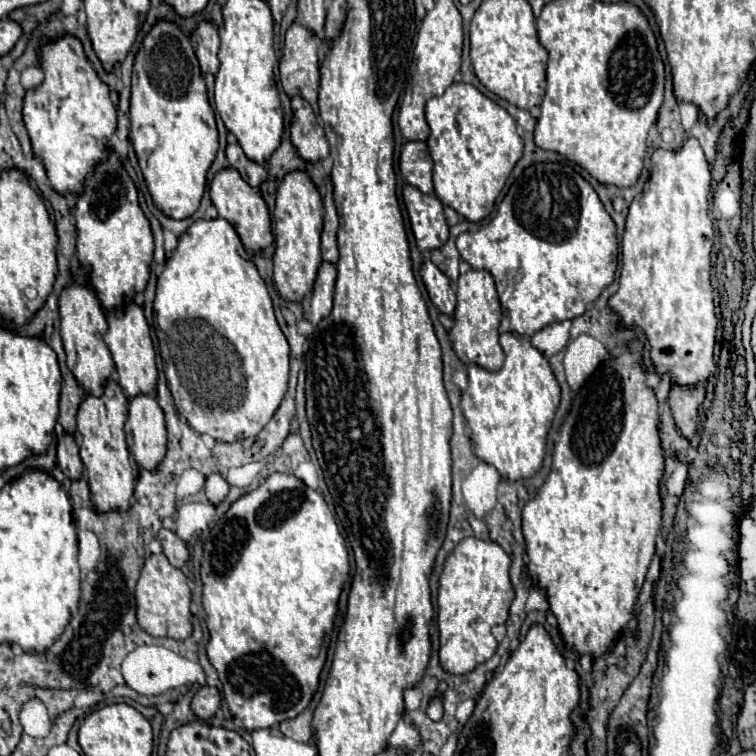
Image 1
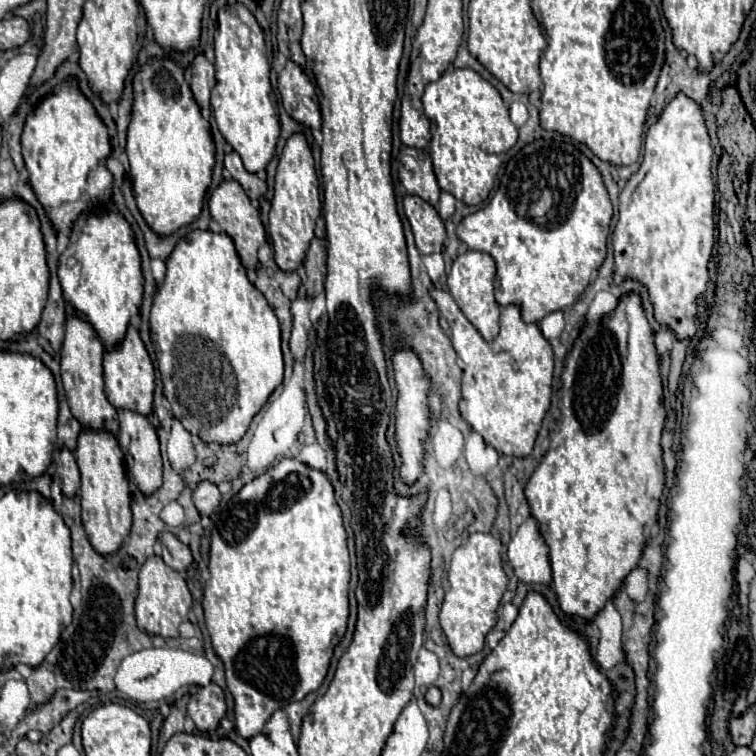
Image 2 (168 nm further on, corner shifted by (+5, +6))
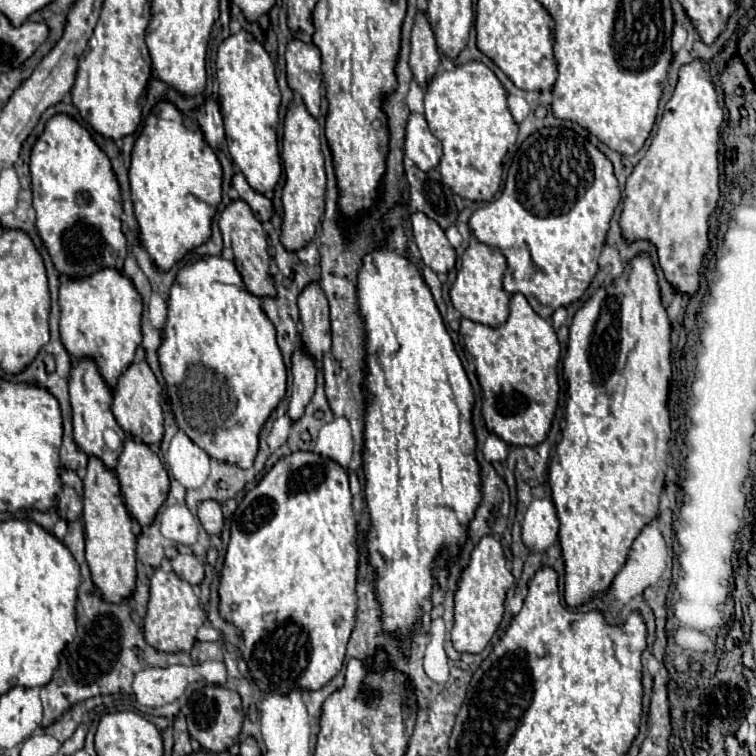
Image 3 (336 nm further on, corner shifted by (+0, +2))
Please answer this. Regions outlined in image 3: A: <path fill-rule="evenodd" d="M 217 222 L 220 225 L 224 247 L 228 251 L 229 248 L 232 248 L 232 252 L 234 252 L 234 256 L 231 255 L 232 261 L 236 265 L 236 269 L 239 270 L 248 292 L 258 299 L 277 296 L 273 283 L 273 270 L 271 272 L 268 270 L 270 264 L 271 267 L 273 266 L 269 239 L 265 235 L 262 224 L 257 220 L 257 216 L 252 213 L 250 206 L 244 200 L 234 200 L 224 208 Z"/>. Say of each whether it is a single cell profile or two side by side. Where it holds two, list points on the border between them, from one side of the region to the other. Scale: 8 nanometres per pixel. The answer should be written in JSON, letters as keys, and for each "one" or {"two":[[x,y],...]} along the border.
{"A":"one"}

